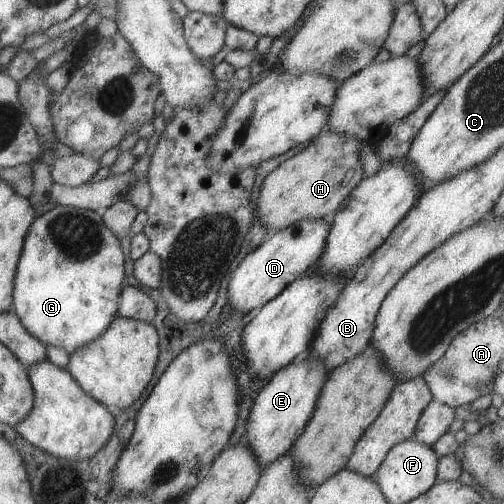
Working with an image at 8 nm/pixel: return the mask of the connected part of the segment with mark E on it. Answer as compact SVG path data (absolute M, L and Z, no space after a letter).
M305 354L279 368L255 396L253 407L245 422L243 437L247 440L251 452L257 456L261 468L273 462L275 458L287 454L295 440L303 433L315 410L321 386L325 384L328 372L321 360Z

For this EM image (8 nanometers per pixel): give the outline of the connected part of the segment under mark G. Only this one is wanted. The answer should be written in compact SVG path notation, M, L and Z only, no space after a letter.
M57 205L49 212L36 216L23 240L23 250L13 280L12 311L21 326L45 347L51 345L71 354L99 338L103 330L117 317L125 260L120 241L107 229L101 211Z

